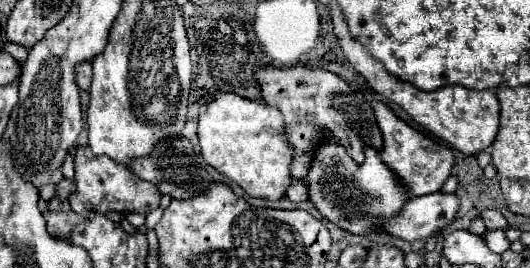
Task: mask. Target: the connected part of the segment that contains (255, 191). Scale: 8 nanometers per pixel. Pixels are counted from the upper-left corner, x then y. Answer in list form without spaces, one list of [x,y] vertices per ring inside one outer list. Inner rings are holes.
[[[234,92],[218,94],[216,100],[204,104],[200,108],[200,122],[198,122],[198,138],[204,160],[214,166],[218,172],[228,176],[232,182],[240,184],[248,196],[254,198],[268,198],[280,200],[286,196],[286,188],[290,186],[290,166],[294,158],[294,148],[286,140],[286,124],[278,108],[266,106],[262,102],[246,100]]]

